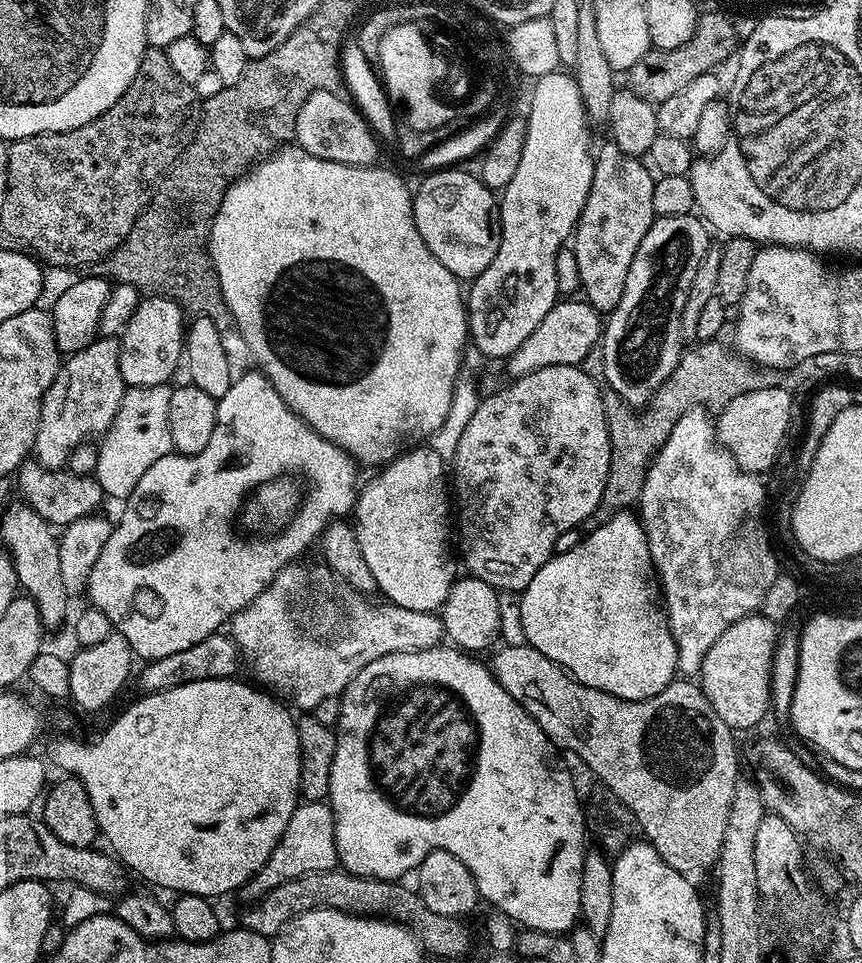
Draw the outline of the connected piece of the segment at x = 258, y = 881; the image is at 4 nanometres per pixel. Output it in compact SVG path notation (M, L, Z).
M323 800L301 802L297 804L294 814L290 814L290 826L286 826L278 846L274 846L274 854L270 854L266 866L262 866L262 870L258 870L258 874L254 874L254 878L240 889L239 899L255 902L274 890L274 886L282 886L282 882L302 878L302 874L330 870L337 864L332 805Z

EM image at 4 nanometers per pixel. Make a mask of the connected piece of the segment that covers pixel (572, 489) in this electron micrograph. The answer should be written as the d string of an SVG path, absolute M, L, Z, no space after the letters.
M575 364L542 366L542 370L534 370L534 374L526 374L526 378L513 380L500 393L481 400L478 410L474 410L474 418L470 418L466 430L462 430L458 450L450 461L450 488L454 493L455 507L456 504L460 507L460 552L464 555L467 571L501 593L523 593L524 588L530 586L530 578L534 578L534 574L538 574L538 570L542 570L542 566L546 566L548 559L553 556L554 542L558 537L566 534L566 530L579 528L584 518L594 514L602 500L607 475L610 474L611 440L600 397L601 389Z

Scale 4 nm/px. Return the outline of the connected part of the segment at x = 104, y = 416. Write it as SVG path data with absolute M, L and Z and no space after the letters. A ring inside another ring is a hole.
M100 336L86 350L71 353L61 363L60 373L40 401L40 421L34 458L49 470L65 467L70 454L84 441L104 436L115 420L123 402L126 385L118 366L120 341L114 336Z

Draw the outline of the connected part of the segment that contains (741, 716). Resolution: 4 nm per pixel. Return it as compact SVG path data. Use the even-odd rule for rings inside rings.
M753 614L722 630L718 642L710 646L704 667L698 673L698 683L710 706L714 706L714 714L718 714L726 726L734 730L752 728L763 722L764 715L769 715L770 674L777 635L777 621Z

